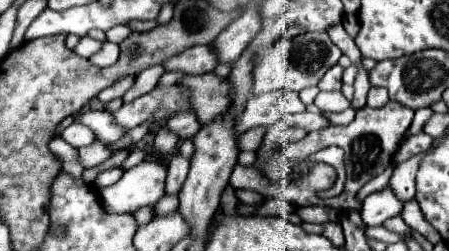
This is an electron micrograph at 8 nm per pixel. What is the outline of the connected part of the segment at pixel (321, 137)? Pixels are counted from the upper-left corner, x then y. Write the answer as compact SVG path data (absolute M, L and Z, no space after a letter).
M387 102L381 108L369 108L363 106L357 110L355 120L347 126L327 126L319 132L311 132L307 134L307 138L303 138L301 142L291 144L295 154L315 154L327 146L333 144L341 144L341 148L345 150L345 168L347 168L347 182L345 182L345 190L335 196L335 198L311 198L305 202L299 202L299 206L327 206L327 208L335 208L337 212L345 212L345 210L361 210L359 202L355 200L357 192L365 186L365 182L369 182L371 178L375 178L375 174L383 172L389 162L393 152L399 148L399 144L403 142L409 126L413 122L413 110L401 106L399 102Z

